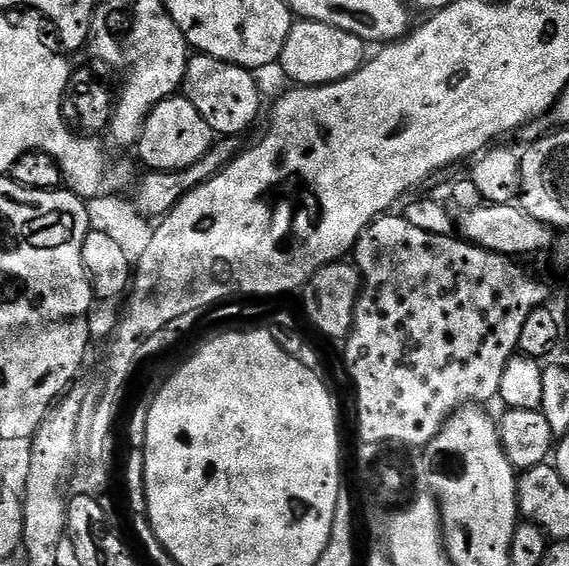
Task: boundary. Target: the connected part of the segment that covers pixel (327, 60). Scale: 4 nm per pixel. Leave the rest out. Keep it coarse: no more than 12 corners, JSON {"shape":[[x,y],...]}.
{"shape":[[305,18],[277,66],[295,86],[328,86],[357,73],[368,43]]}

